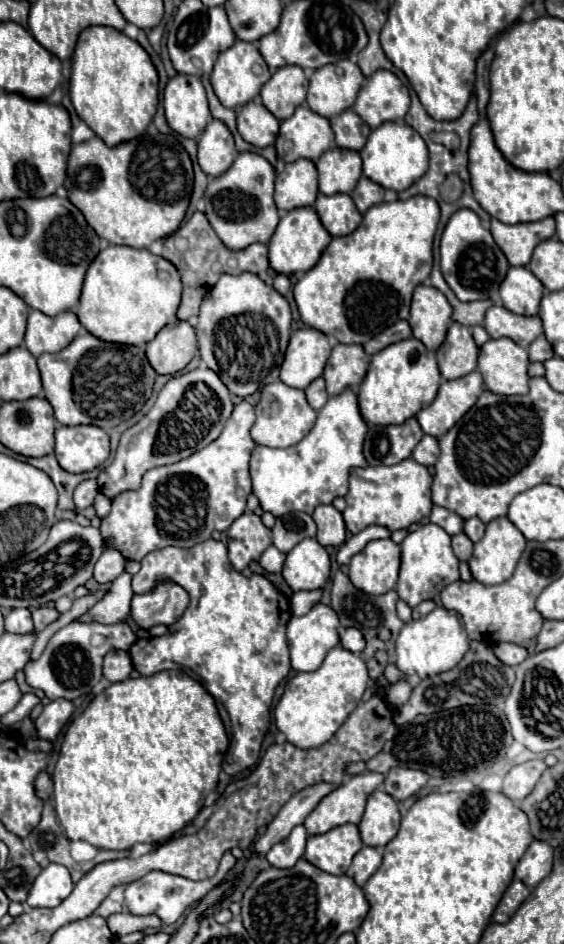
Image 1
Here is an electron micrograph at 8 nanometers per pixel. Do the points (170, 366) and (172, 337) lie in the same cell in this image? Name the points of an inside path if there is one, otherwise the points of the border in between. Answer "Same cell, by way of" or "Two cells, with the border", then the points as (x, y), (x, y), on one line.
Same cell, by way of (170, 352)

